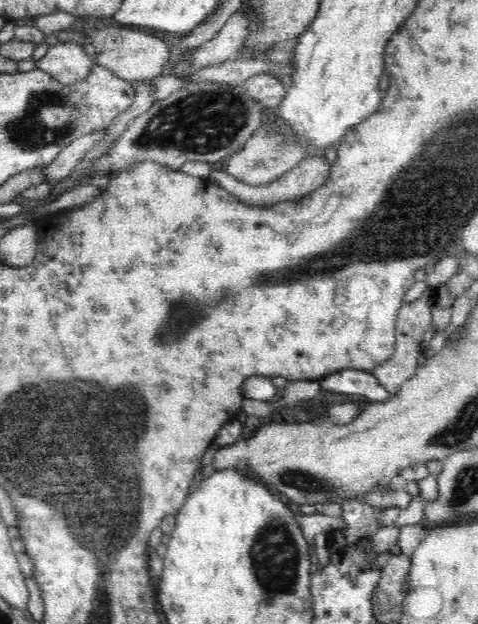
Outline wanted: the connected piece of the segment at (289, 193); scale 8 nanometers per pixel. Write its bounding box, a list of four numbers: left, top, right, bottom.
[209,154,330,207]

